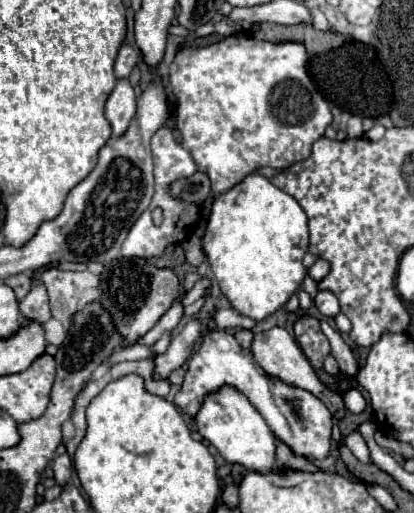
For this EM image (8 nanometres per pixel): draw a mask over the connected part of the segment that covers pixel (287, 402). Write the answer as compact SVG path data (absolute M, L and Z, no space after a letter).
M213 330L203 336L199 350L189 360L187 376L181 390L175 396L175 404L179 410L187 412L189 416L195 416L203 402L203 396L211 390L217 390L223 384L231 384L237 390L241 390L249 398L249 402L259 410L259 414L267 420L273 434L281 438L285 444L289 444L295 454L313 456L313 458L327 456L333 418L331 412L323 406L323 402L319 402L313 394L307 394L305 390L273 380L253 360L251 352L239 346L233 334L225 330Z

